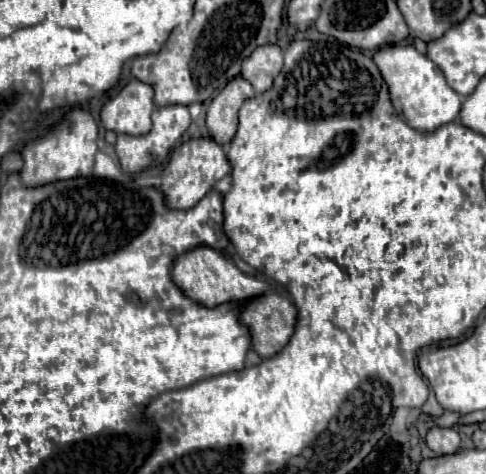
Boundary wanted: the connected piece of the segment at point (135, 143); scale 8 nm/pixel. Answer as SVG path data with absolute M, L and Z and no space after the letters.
M161 107L153 111L153 129L147 135L117 135L115 151L119 157L119 163L123 171L127 173L139 173L147 169L153 163L161 163L169 151L175 147L175 143L181 139L181 135L187 131L191 119L189 119L189 109L187 107Z

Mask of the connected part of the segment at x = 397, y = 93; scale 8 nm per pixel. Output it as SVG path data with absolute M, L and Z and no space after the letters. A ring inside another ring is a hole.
M391 45L383 47L375 53L373 61L377 63L385 83L389 85L391 101L395 111L403 121L407 121L413 129L431 133L441 125L453 123L459 119L461 101L457 93L447 85L443 73L435 63L431 63L425 55L421 55L413 45Z

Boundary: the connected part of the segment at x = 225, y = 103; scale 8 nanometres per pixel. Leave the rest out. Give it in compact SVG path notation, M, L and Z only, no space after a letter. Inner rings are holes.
M243 77L231 79L207 109L207 129L213 141L229 145L237 131L237 111L245 99L255 95L251 83Z

